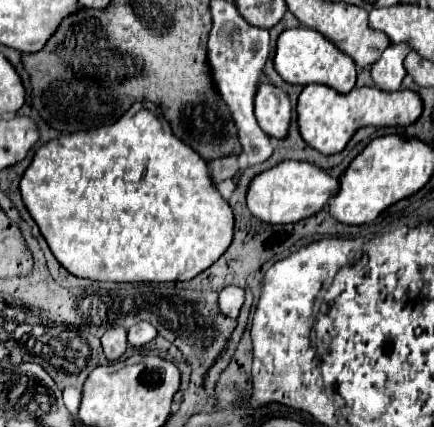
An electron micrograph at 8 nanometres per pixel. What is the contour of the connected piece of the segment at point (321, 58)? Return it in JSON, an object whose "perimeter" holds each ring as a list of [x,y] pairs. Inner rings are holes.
{"perimeter":[[[308,27],[286,29],[280,33],[280,37],[276,41],[274,69],[288,83],[296,83],[296,85],[323,84],[336,89],[338,93],[352,91],[352,87],[356,83],[354,61],[346,53],[336,49],[324,35],[320,35],[318,31],[308,29]]]}

